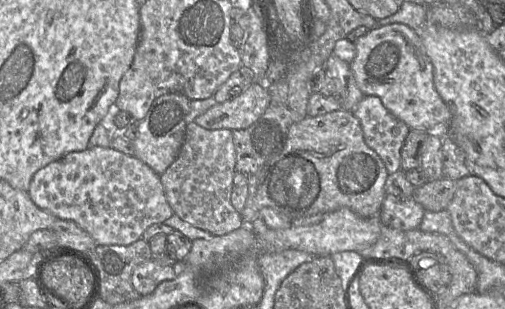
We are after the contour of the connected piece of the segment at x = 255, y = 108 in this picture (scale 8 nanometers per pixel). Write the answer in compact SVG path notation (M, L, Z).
M254 81L240 95L217 103L198 116L194 122L208 130L243 130L262 116L269 102L268 89Z

